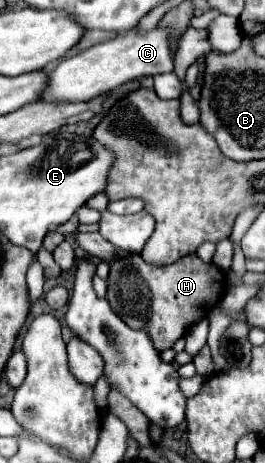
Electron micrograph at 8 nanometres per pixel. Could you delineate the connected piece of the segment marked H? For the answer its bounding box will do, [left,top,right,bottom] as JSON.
[106,253,226,351]

